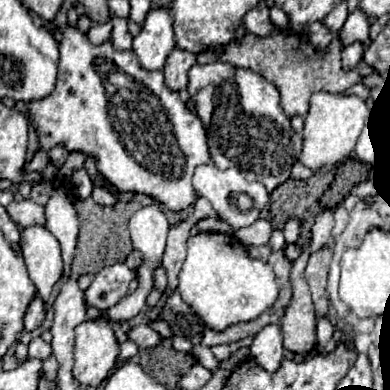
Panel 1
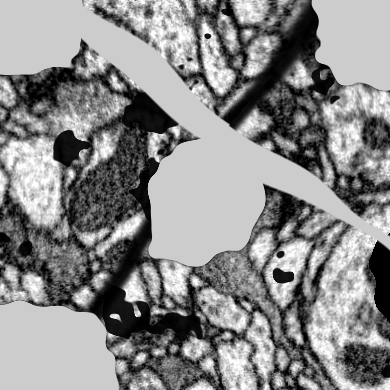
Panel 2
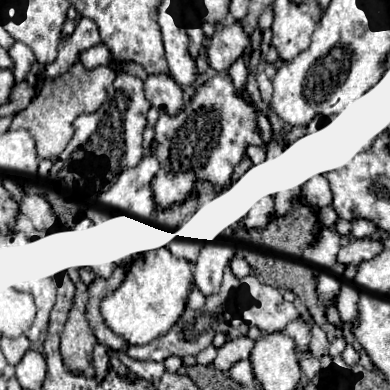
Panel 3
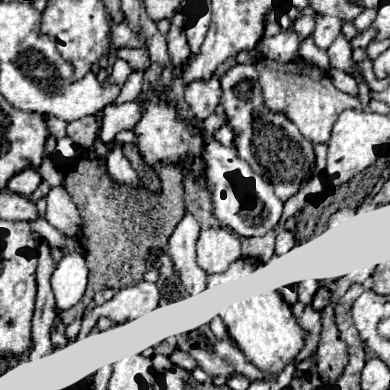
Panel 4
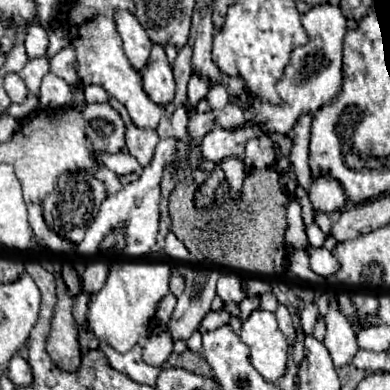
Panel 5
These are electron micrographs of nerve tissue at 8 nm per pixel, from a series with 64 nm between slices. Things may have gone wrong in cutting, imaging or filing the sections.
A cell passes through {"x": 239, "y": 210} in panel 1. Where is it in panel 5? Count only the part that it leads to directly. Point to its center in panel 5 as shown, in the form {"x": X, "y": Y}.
{"x": 126, "y": 230}

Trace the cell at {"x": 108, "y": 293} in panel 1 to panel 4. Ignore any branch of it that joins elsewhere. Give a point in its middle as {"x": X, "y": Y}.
{"x": 136, "y": 303}

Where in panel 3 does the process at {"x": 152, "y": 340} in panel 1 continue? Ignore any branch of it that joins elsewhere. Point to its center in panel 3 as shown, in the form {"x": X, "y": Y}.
{"x": 240, "y": 350}

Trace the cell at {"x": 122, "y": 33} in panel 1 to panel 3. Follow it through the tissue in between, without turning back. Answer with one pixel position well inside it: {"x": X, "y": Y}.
{"x": 230, "y": 43}

